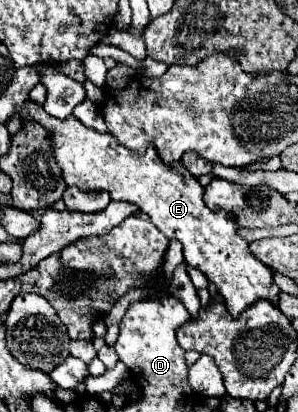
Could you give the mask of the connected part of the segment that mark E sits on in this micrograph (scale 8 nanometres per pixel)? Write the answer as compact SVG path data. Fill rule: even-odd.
M28 104L26 110L22 110L24 120L36 120L42 126L48 126L48 130L54 134L54 150L56 150L56 162L60 162L62 174L64 174L64 182L68 186L76 186L84 192L108 192L112 200L116 202L130 202L136 204L144 214L150 216L150 222L164 232L164 236L168 240L178 240L184 248L184 260L192 266L198 268L206 274L206 278L218 288L218 292L222 294L228 312L238 318L244 310L248 310L250 306L254 306L258 300L270 300L274 306L278 306L278 294L280 288L274 284L274 274L268 266L264 266L260 260L256 260L256 256L250 252L248 242L238 236L236 232L236 222L232 220L230 214L224 214L224 210L208 210L208 206L204 206L202 194L204 188L198 184L196 178L192 178L192 174L188 174L188 170L184 170L184 166L180 162L172 162L166 164L158 158L154 146L148 146L146 154L136 154L124 146L120 146L116 142L116 138L112 138L112 134L100 134L92 128L86 128L80 120L76 120L74 116L68 116L66 120L58 120L48 116L42 106L38 104Z

